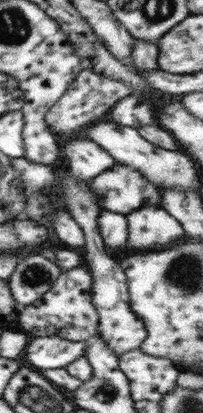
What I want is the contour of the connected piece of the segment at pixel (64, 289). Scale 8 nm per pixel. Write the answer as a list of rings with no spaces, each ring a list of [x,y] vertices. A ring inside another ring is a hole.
[[[80,266],[62,271],[62,275],[54,281],[50,291],[46,291],[40,299],[31,305],[22,306],[20,323],[26,333],[32,333],[34,337],[44,337],[46,333],[56,334],[68,341],[86,341],[98,333],[99,315],[92,303],[91,291],[92,276],[89,271]],[[34,319],[34,321],[32,321]],[[62,329],[64,333],[60,333]]]

